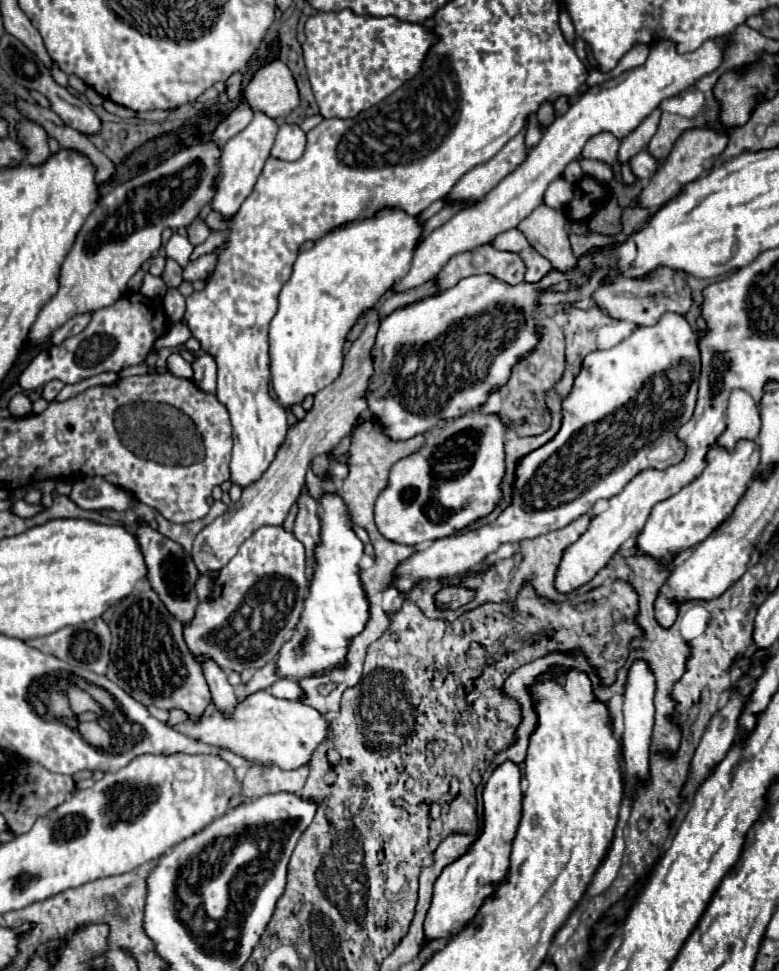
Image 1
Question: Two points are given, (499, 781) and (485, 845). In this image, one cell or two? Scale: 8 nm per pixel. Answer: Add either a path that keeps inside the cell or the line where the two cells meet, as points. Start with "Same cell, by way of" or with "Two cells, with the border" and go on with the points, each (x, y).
Same cell, by way of (490, 791), (494, 815)

